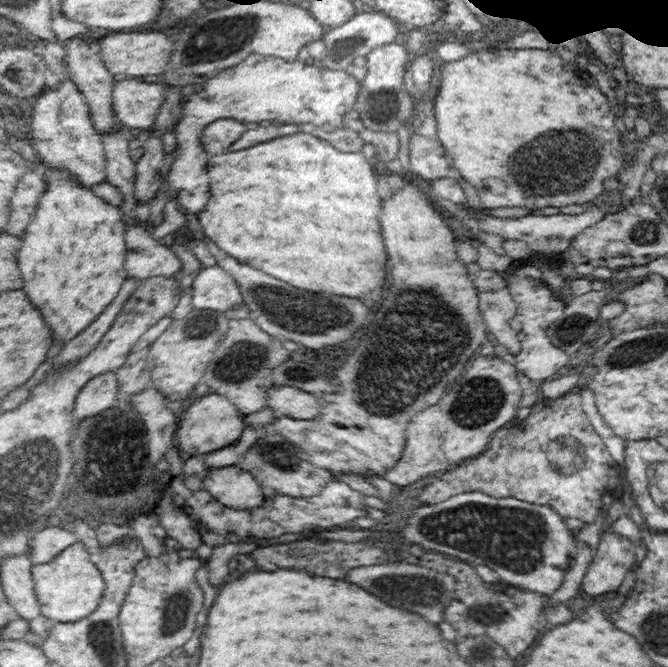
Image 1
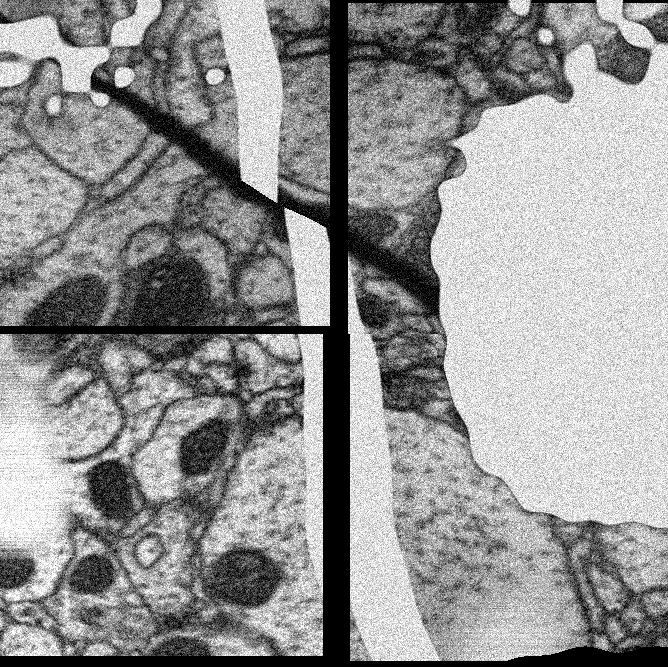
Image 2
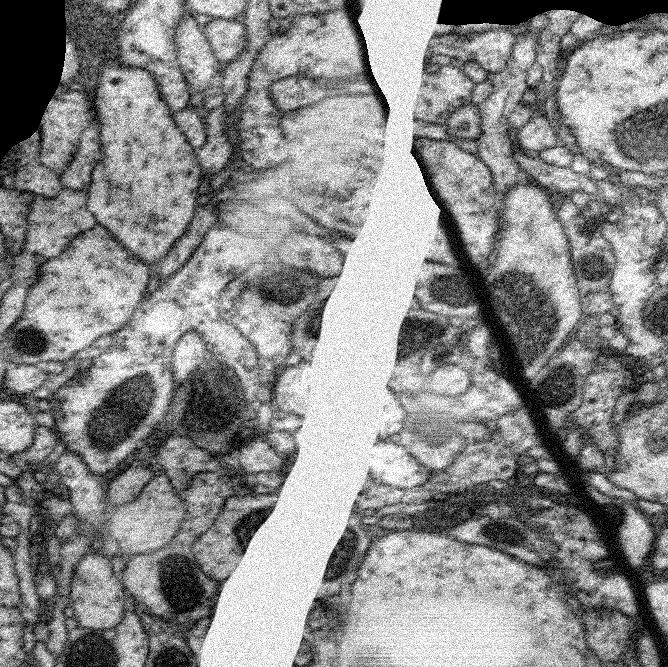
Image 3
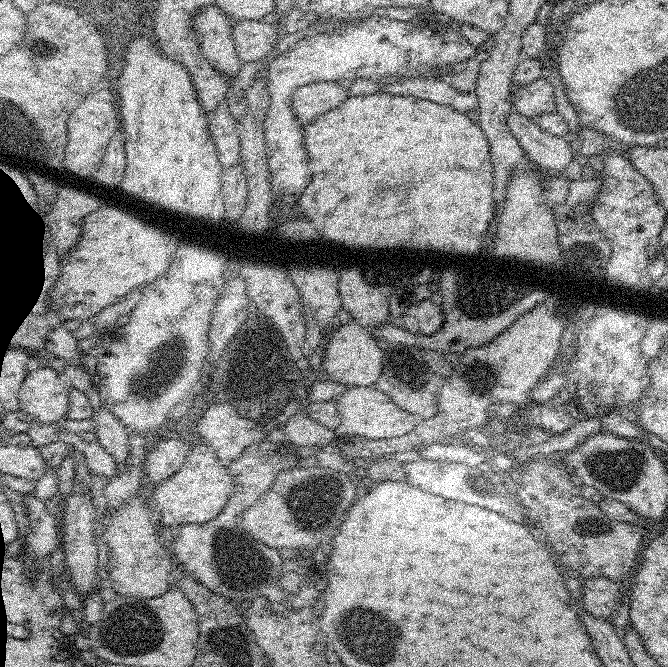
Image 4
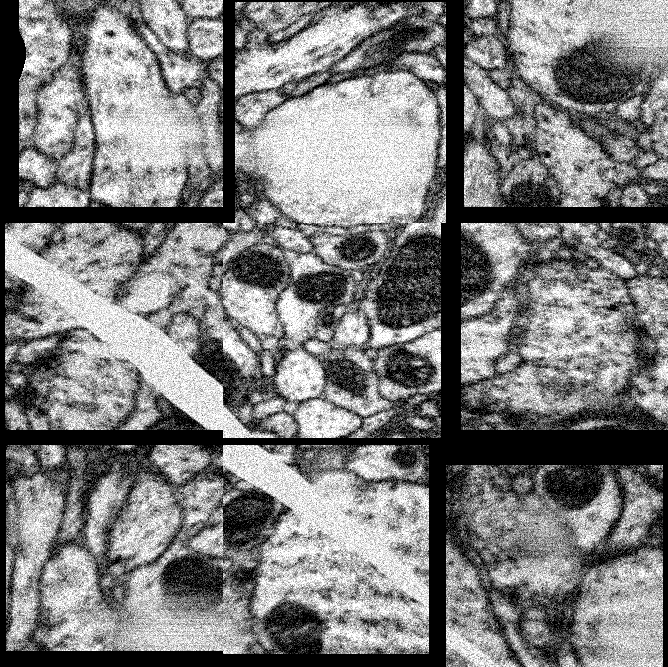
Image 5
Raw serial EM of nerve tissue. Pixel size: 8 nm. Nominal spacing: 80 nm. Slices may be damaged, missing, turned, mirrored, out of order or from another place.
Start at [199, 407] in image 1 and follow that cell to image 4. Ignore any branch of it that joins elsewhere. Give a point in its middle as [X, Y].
[352, 356]

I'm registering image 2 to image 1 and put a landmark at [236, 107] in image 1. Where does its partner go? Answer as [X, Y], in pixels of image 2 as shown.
[278, 11]

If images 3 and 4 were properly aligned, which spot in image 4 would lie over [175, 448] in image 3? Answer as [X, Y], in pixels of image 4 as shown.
[214, 416]

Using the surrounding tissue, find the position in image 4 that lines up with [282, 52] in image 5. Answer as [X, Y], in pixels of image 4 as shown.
[338, 45]

